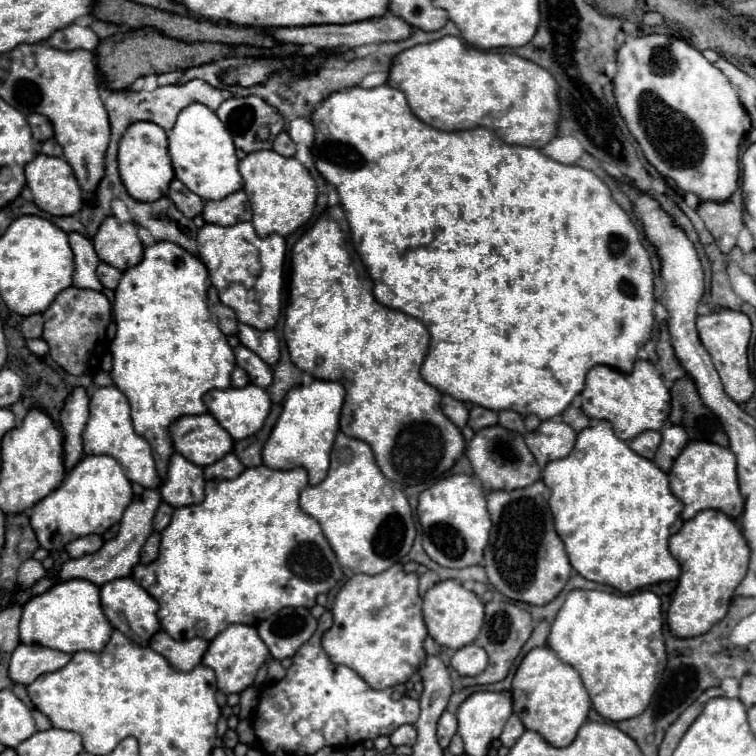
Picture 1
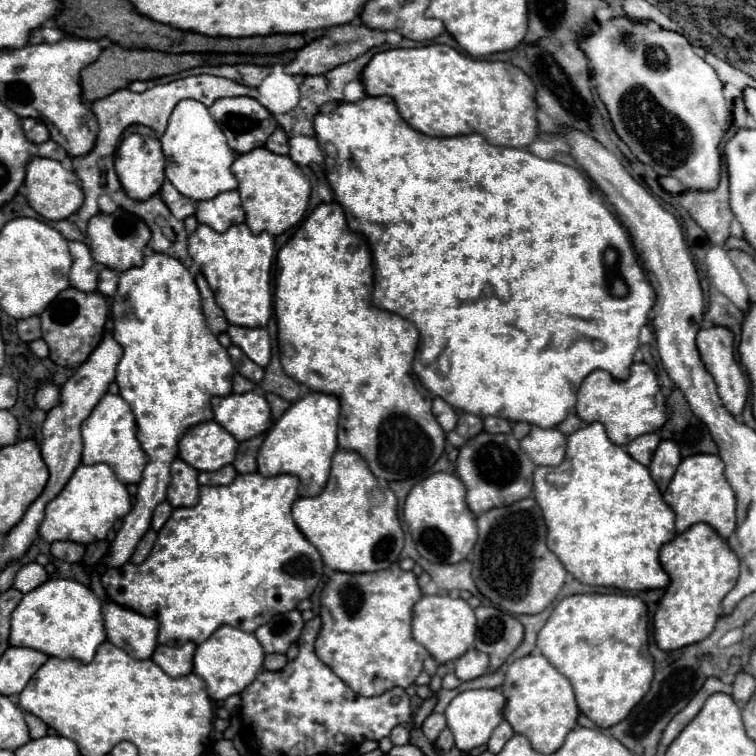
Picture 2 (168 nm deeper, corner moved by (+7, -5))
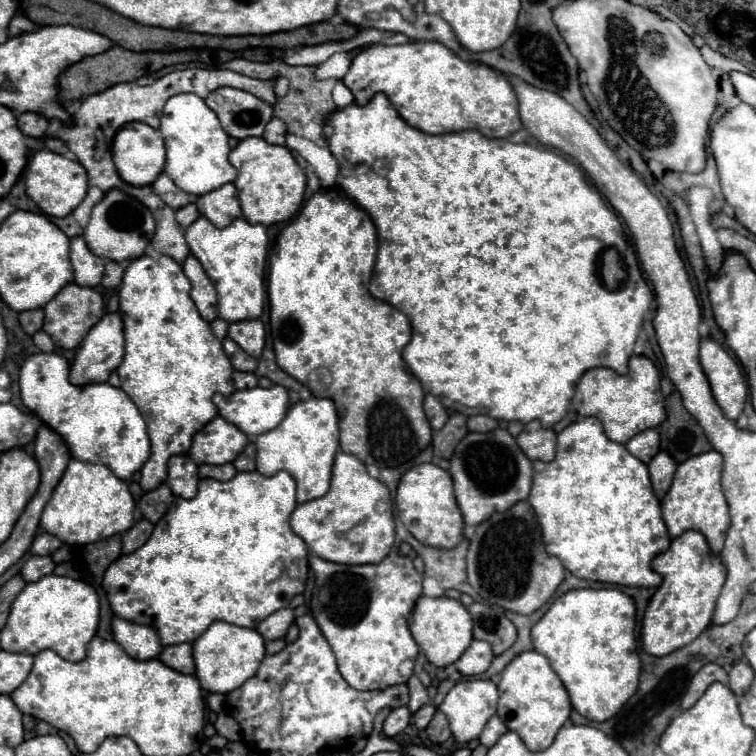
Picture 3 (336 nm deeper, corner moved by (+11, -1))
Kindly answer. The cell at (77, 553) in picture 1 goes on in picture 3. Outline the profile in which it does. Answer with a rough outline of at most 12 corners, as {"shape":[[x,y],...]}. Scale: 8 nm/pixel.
{"shape":[[40,533],[30,545],[32,555],[52,555],[62,541]]}

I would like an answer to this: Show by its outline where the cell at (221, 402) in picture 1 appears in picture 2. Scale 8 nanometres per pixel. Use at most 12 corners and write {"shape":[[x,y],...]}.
{"shape":[[254,391],[212,397],[214,421],[236,441],[270,425],[270,407]]}

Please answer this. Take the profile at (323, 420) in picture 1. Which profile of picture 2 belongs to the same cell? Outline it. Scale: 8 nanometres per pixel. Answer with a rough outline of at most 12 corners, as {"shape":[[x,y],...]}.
{"shape":[[314,393],[270,427],[258,473],[318,495],[338,447],[340,403]]}

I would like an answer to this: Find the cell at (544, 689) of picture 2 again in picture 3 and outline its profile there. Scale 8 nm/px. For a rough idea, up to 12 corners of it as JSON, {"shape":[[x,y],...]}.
{"shape":[[538,651],[500,673],[498,717],[530,751],[552,745],[572,705]]}

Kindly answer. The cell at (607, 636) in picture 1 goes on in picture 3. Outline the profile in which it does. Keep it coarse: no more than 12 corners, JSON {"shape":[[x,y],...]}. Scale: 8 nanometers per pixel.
{"shape":[[572,589],[532,627],[582,717],[636,693],[636,605]]}

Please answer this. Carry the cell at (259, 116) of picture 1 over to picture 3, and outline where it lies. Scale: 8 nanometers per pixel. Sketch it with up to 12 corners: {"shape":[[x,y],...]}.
{"shape":[[220,87],[206,97],[236,139],[262,137],[272,105]]}

